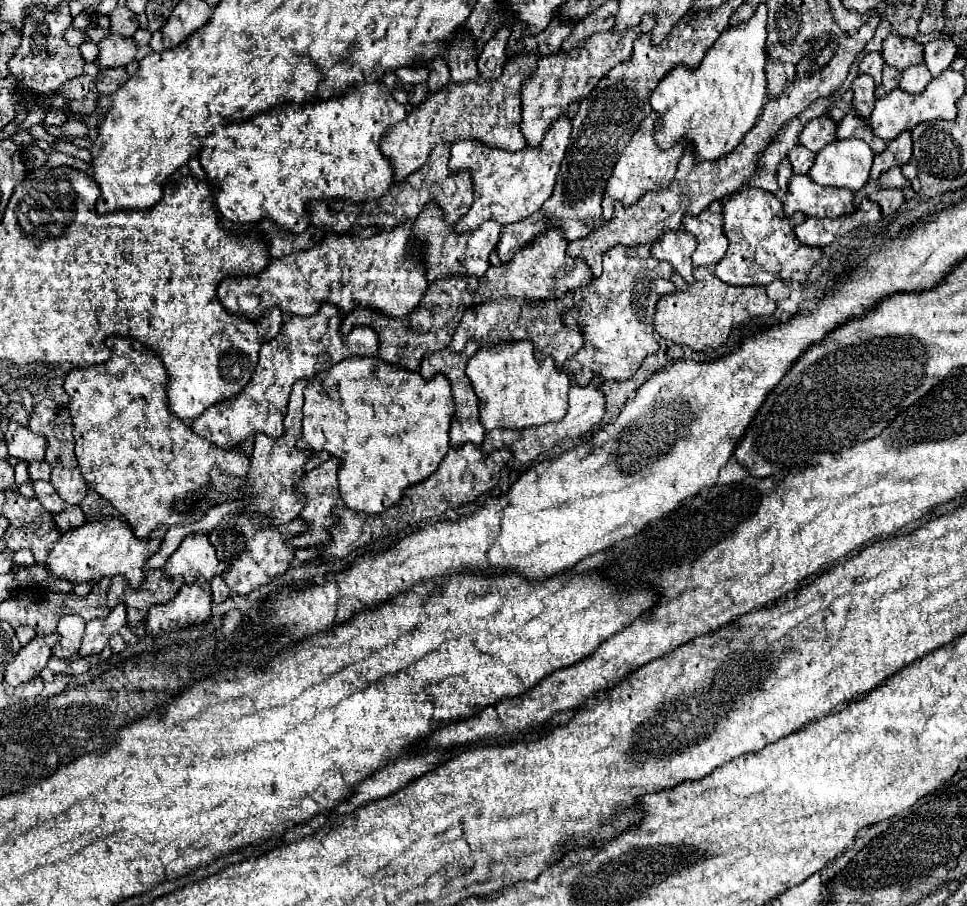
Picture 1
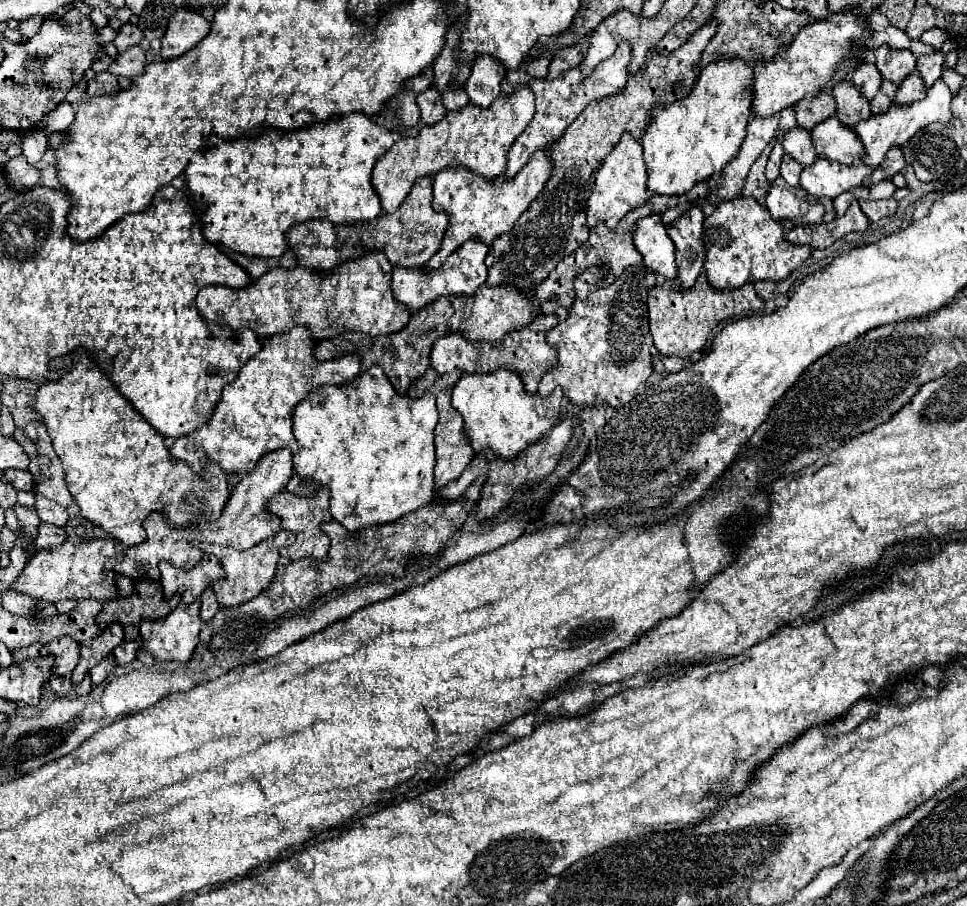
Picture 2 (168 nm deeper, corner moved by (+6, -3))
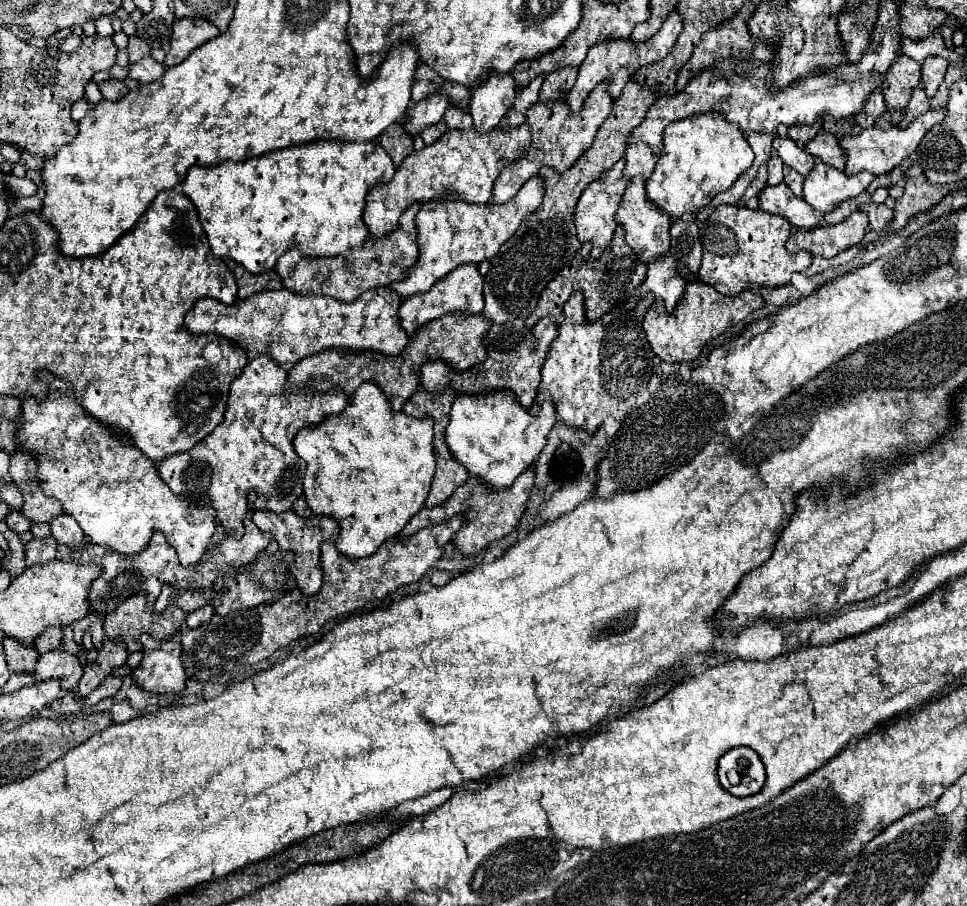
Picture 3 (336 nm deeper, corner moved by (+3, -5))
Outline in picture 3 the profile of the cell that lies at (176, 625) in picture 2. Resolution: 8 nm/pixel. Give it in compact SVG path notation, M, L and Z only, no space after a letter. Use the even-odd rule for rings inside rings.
M148 634L140 636L142 662L130 674L138 688L154 694L178 694L186 686L186 674L180 664L180 634L170 640L158 642Z

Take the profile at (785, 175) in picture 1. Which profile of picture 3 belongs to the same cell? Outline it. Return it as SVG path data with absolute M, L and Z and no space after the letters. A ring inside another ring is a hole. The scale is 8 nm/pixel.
M772 156L768 160L768 184L780 184L782 182L782 160L778 156Z

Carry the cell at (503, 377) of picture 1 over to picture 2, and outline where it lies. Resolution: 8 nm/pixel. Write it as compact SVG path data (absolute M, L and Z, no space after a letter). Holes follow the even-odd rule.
M495 370L493 374L463 374L453 388L451 404L465 420L465 434L469 436L475 452L489 448L501 458L515 458L529 446L529 442L545 436L551 426L561 420L561 400L561 388L553 390L547 398L541 398L539 394L525 394L517 374L509 374L509 370Z

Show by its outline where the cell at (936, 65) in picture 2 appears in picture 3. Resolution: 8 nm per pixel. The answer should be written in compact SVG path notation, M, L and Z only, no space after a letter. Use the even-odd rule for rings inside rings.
M928 56L922 64L922 88L926 90L926 94L932 98L946 74L948 68L948 60L942 56Z

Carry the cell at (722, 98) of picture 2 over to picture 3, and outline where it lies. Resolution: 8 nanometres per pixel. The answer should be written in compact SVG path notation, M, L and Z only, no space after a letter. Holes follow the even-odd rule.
M708 112L672 122L664 130L664 150L660 160L652 176L646 180L646 198L670 218L680 218L686 212L696 214L708 206L716 194L728 190L752 162L752 148L744 134L740 134L740 128L728 124L720 114Z

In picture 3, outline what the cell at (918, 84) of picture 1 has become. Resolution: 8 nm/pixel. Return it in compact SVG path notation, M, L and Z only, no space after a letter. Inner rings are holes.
M916 88L912 92L912 98L910 98L910 104L906 106L906 112L904 112L904 120L900 122L900 128L906 128L916 116L924 114L926 110L930 108L930 100L926 96L926 92L922 88Z

